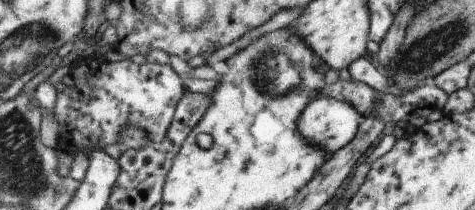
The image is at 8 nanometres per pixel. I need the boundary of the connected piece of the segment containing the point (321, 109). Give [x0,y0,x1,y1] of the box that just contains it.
[297,97,361,155]

